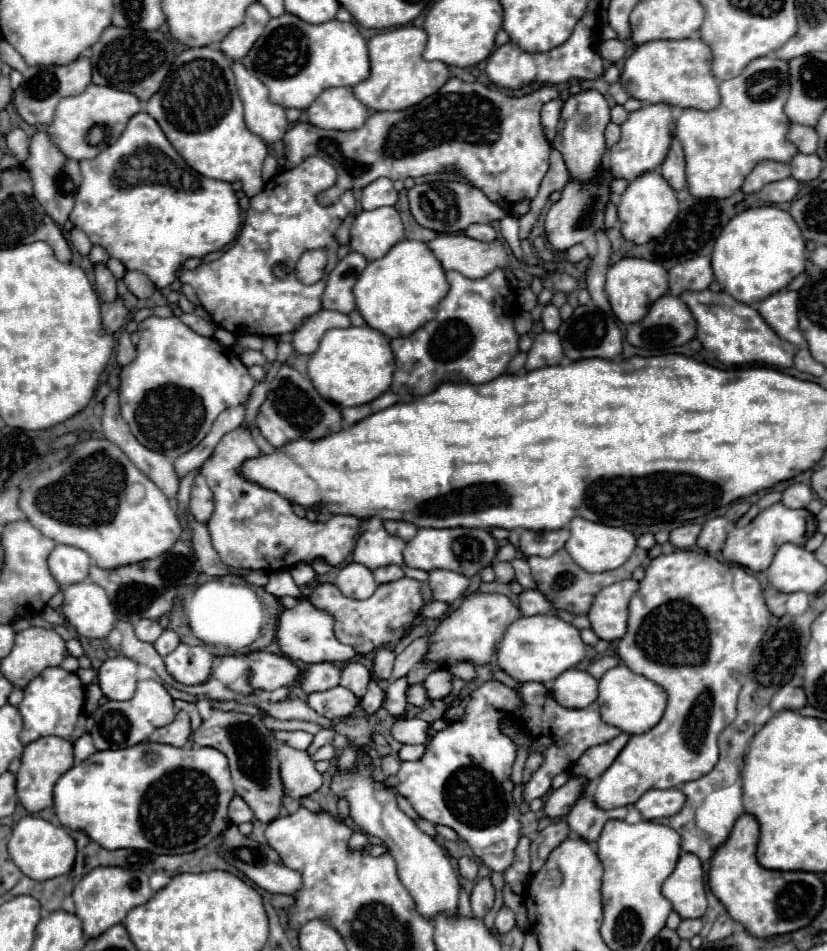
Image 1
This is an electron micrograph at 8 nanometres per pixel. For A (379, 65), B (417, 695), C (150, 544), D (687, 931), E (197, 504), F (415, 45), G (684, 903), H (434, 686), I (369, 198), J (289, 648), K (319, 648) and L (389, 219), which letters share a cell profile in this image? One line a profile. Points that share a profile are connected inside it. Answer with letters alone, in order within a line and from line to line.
A F
B
C
D
E
G
H
I
J K
L

